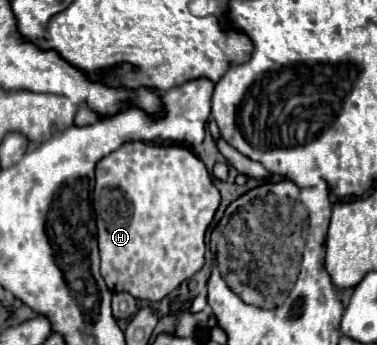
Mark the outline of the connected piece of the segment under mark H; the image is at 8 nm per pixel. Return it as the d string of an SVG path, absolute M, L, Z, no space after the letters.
M125 143L97 163L93 207L97 215L97 239L101 251L101 275L113 293L129 293L135 299L161 301L205 263L205 231L219 207L219 191L211 183L203 161L187 147L161 147L151 143Z

